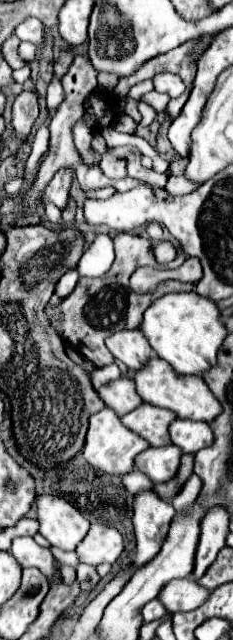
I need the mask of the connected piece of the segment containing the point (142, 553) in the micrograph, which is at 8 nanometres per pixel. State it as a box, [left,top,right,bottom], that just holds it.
[133,491,175,567]

